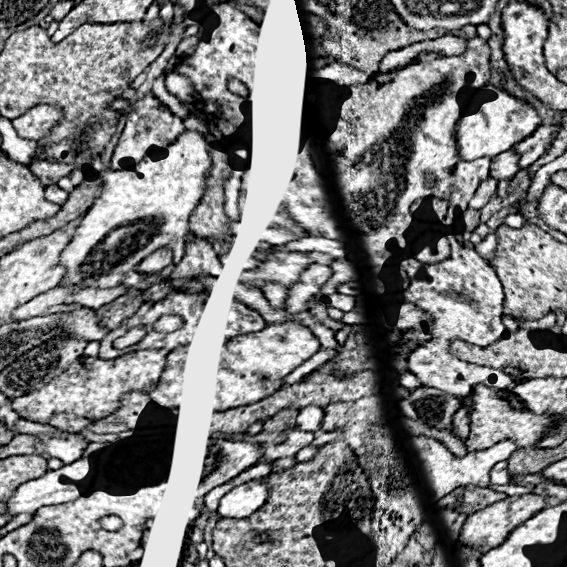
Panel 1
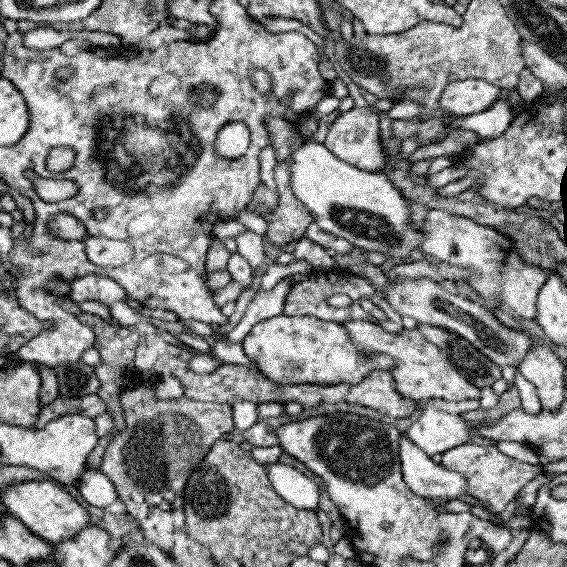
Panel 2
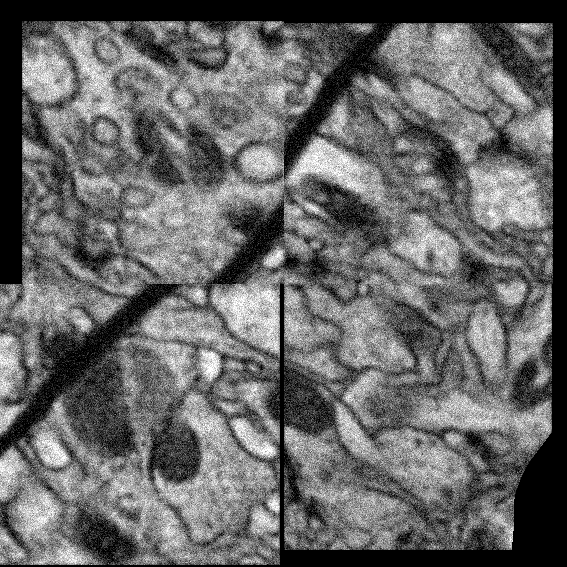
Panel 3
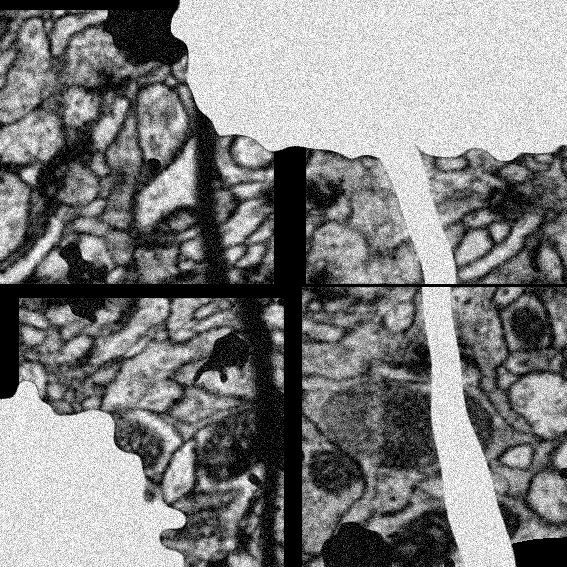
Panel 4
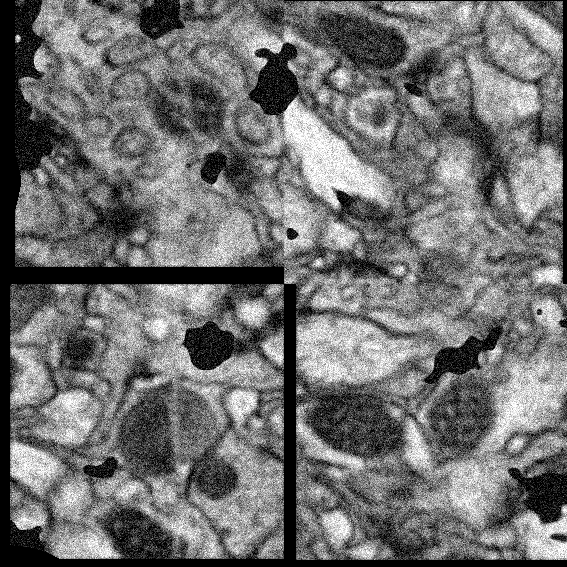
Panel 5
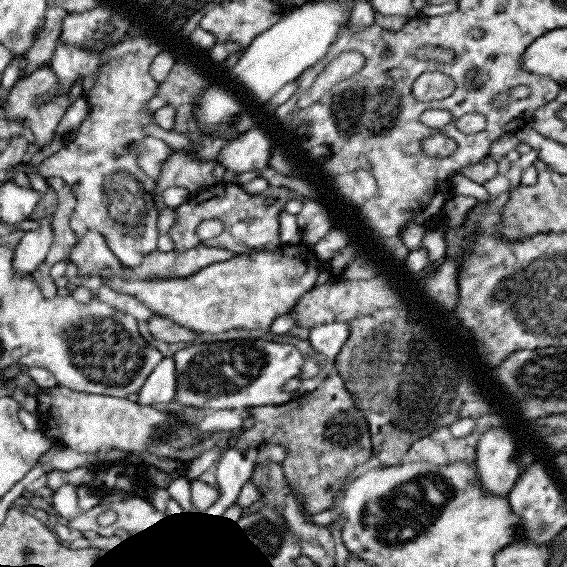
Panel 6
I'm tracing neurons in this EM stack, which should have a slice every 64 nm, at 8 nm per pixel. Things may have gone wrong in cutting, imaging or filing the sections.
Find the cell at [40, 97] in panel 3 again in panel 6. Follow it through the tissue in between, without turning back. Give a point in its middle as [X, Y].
[560, 52]

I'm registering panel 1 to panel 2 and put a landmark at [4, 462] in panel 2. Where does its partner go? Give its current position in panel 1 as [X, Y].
[479, 484]

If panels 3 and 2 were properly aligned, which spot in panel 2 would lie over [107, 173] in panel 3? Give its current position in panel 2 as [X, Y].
[67, 197]

